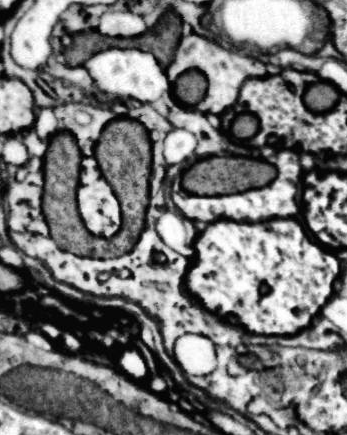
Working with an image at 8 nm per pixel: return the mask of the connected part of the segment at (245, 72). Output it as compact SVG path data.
M189 34L185 36L179 46L177 46L177 52L175 52L175 58L171 62L171 66L167 68L167 78L169 80L175 80L179 74L187 72L187 70L199 70L207 76L207 82L209 82L209 90L207 90L207 96L195 106L199 112L207 114L223 114L225 110L229 110L235 102L237 102L237 96L239 96L239 88L243 86L243 82L247 78L263 78L267 74L265 70L265 64L261 64L259 60L253 60L253 58L247 58L247 56L241 56L237 52L229 52L225 48L221 48L219 44L215 44L213 40L207 40L203 36L197 36L197 34Z

